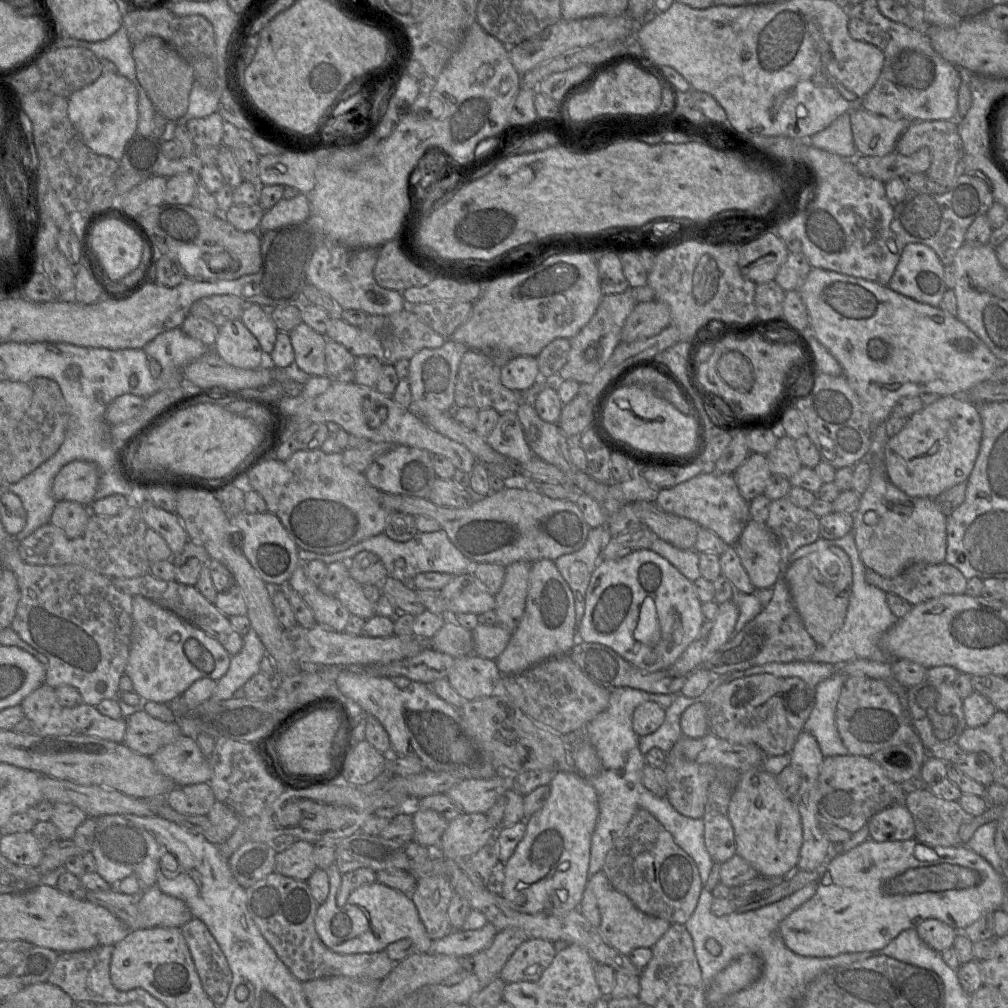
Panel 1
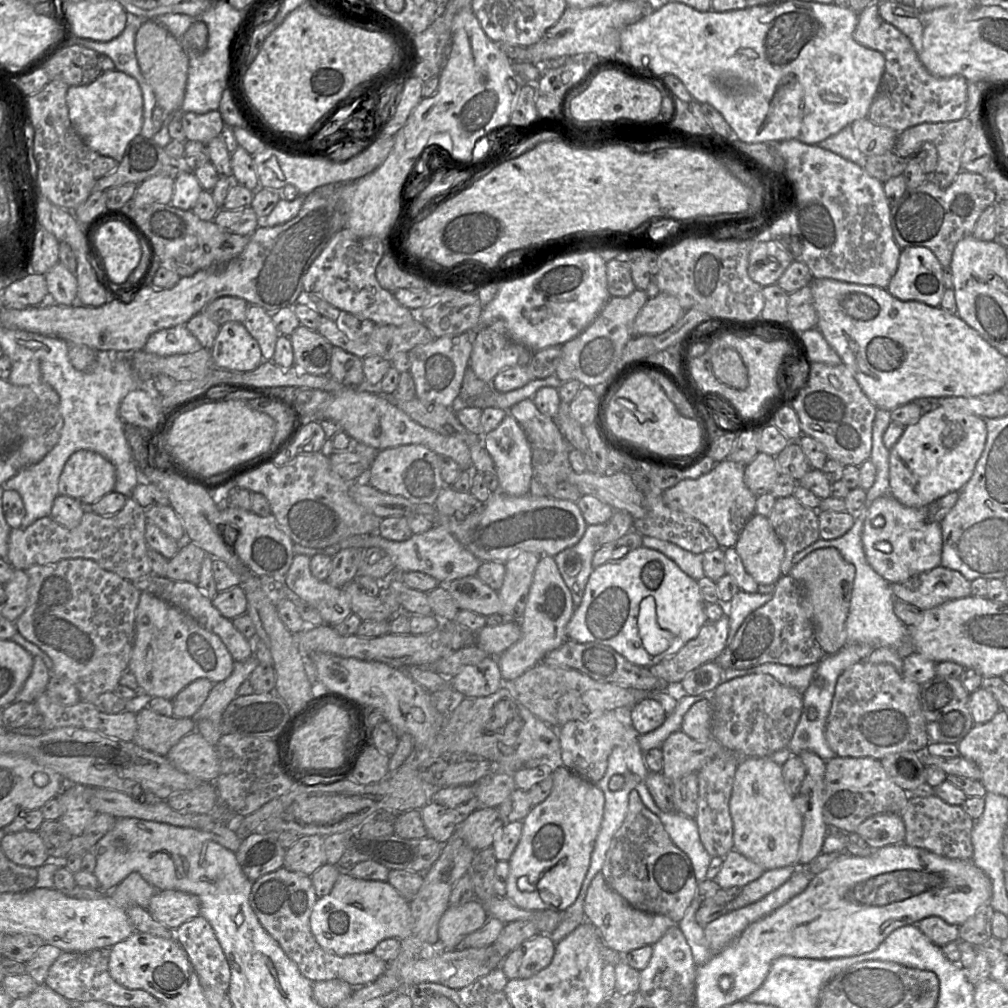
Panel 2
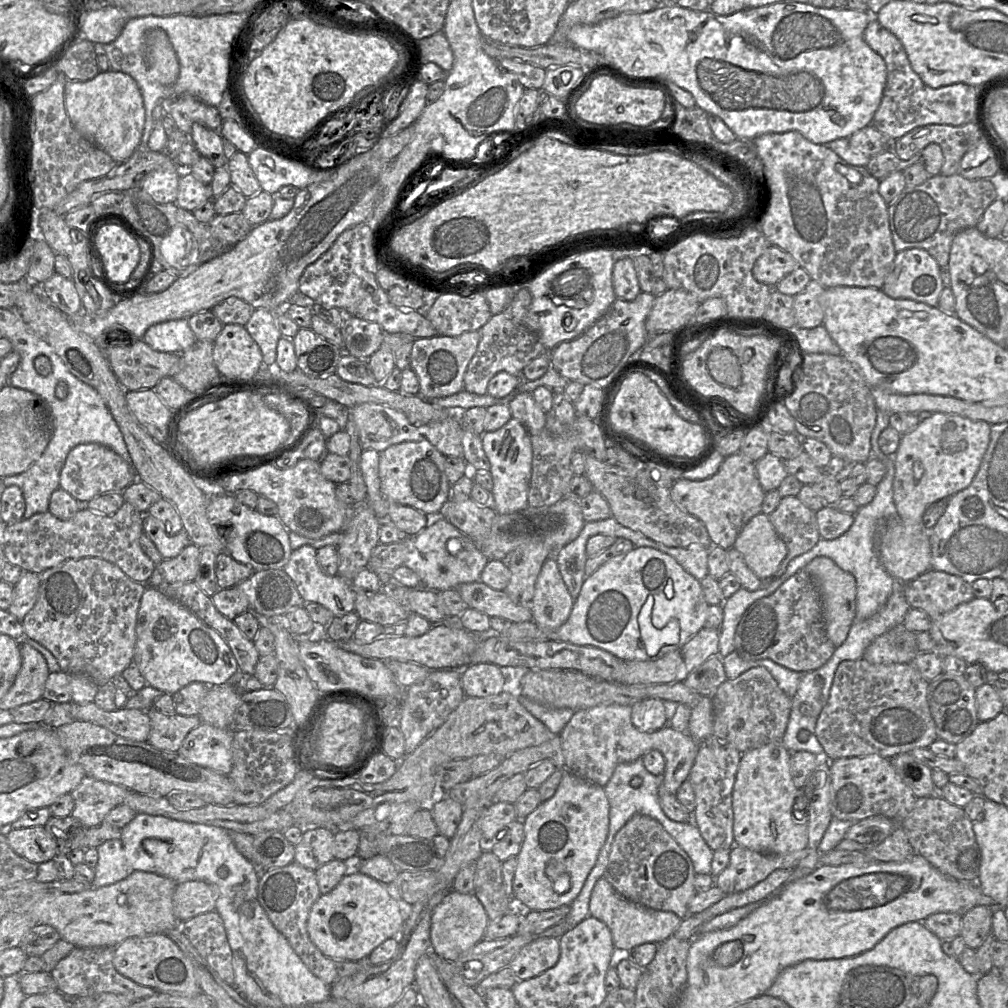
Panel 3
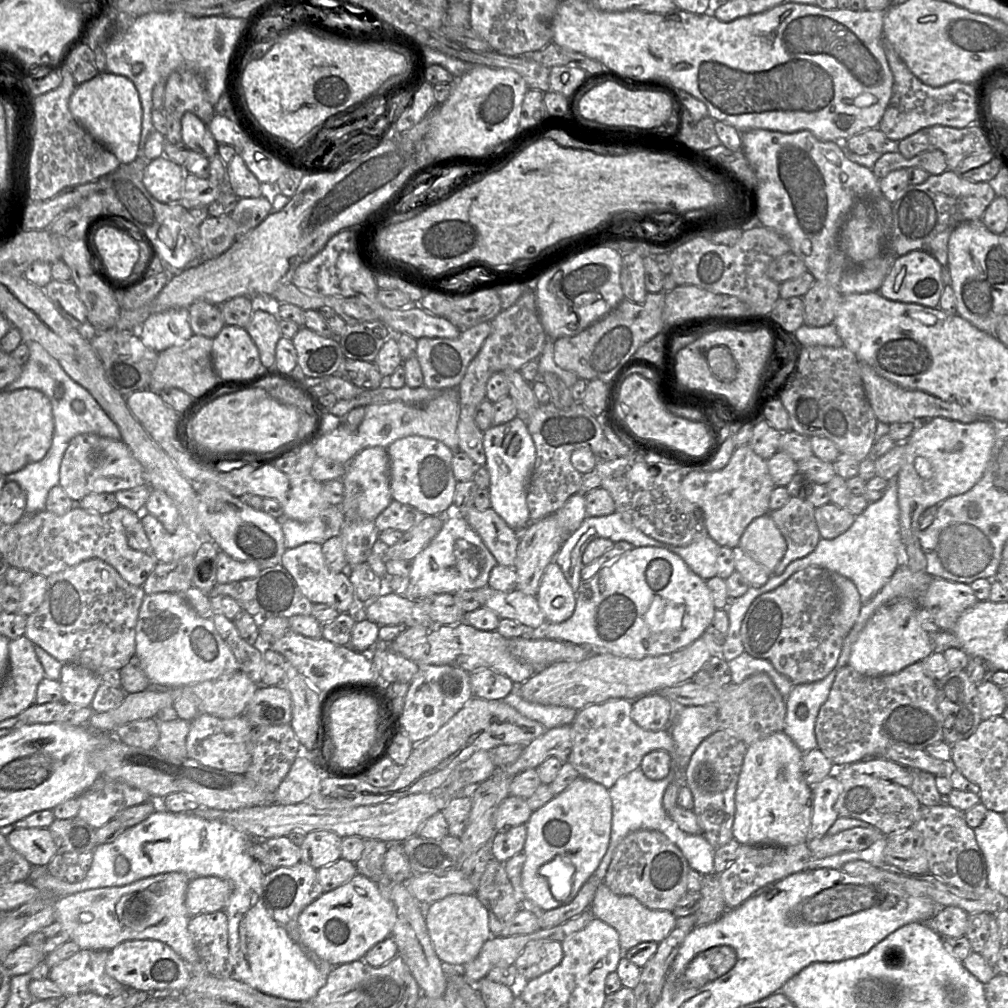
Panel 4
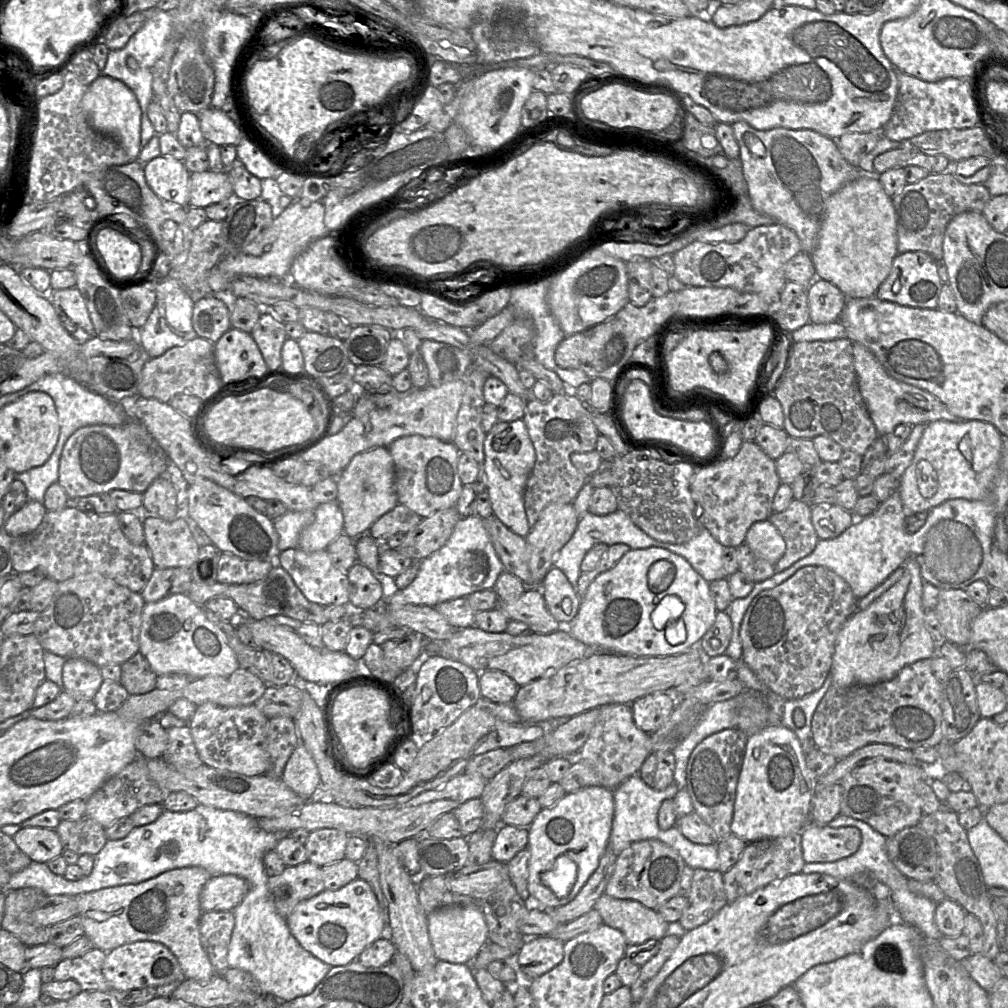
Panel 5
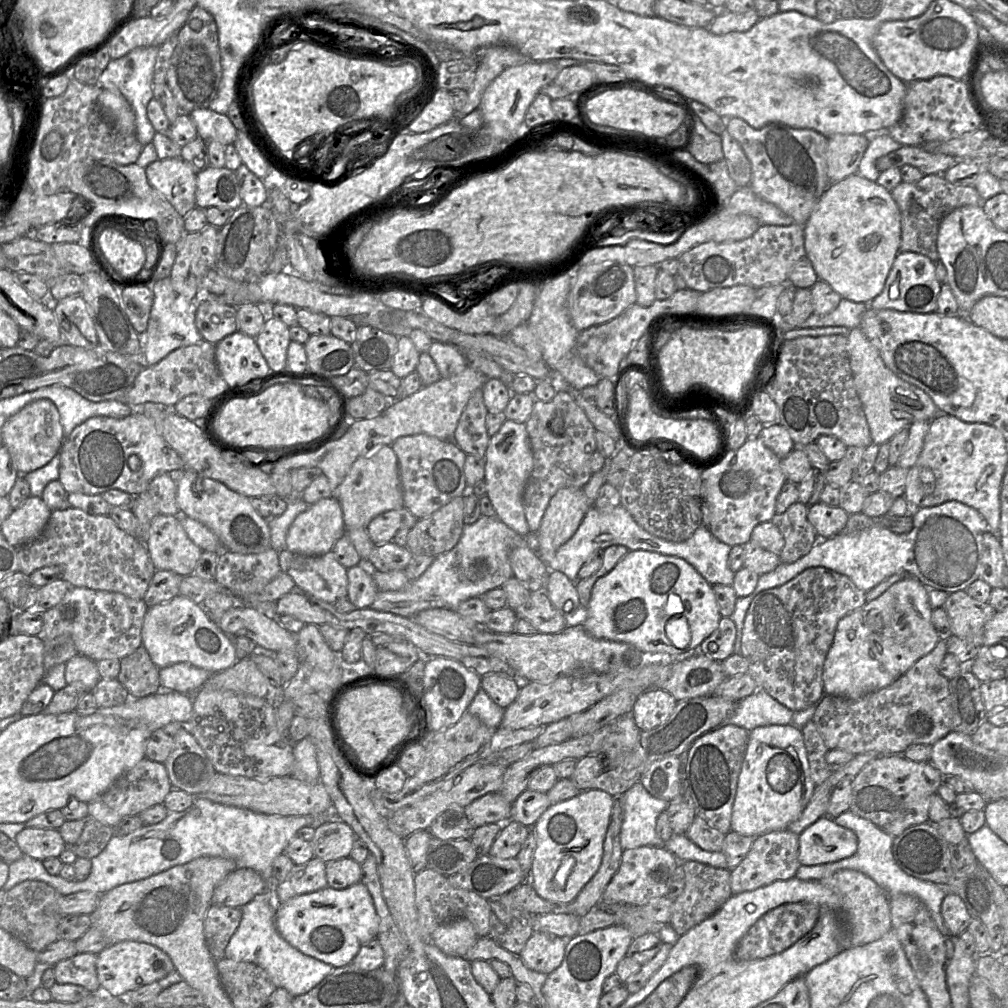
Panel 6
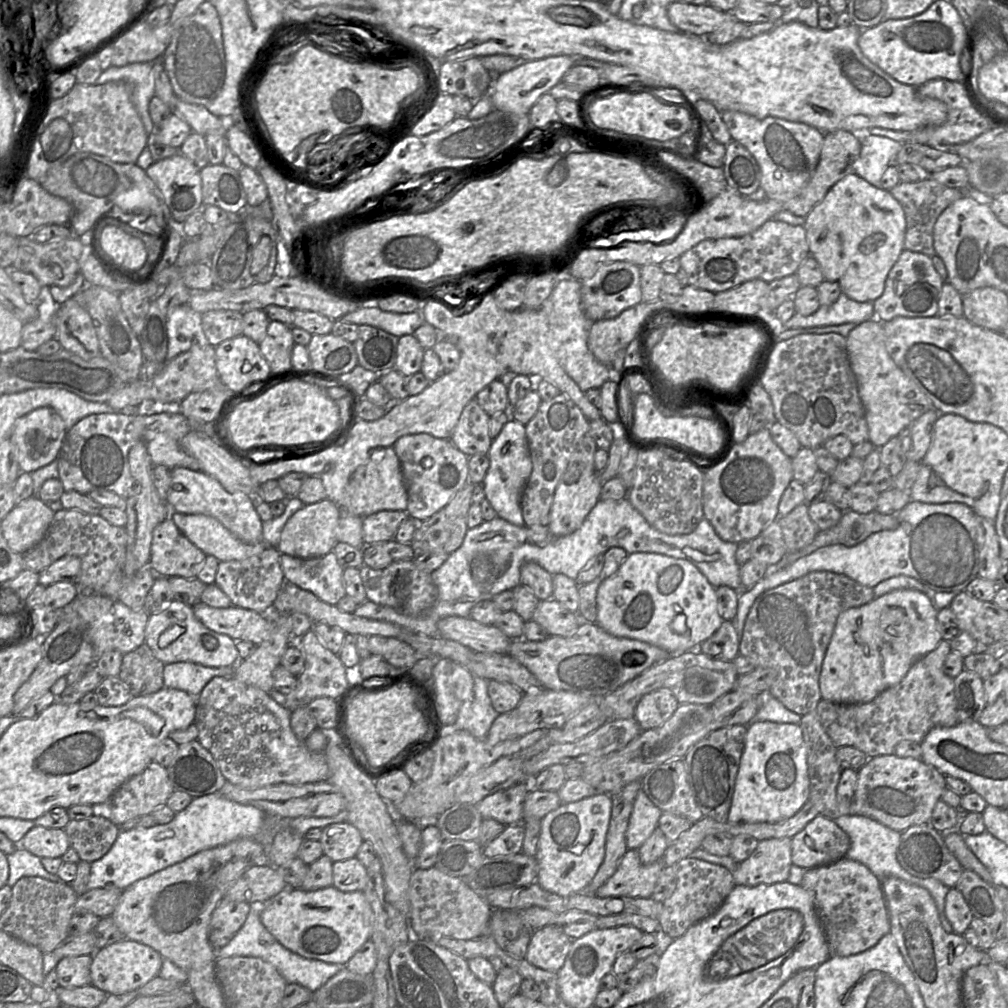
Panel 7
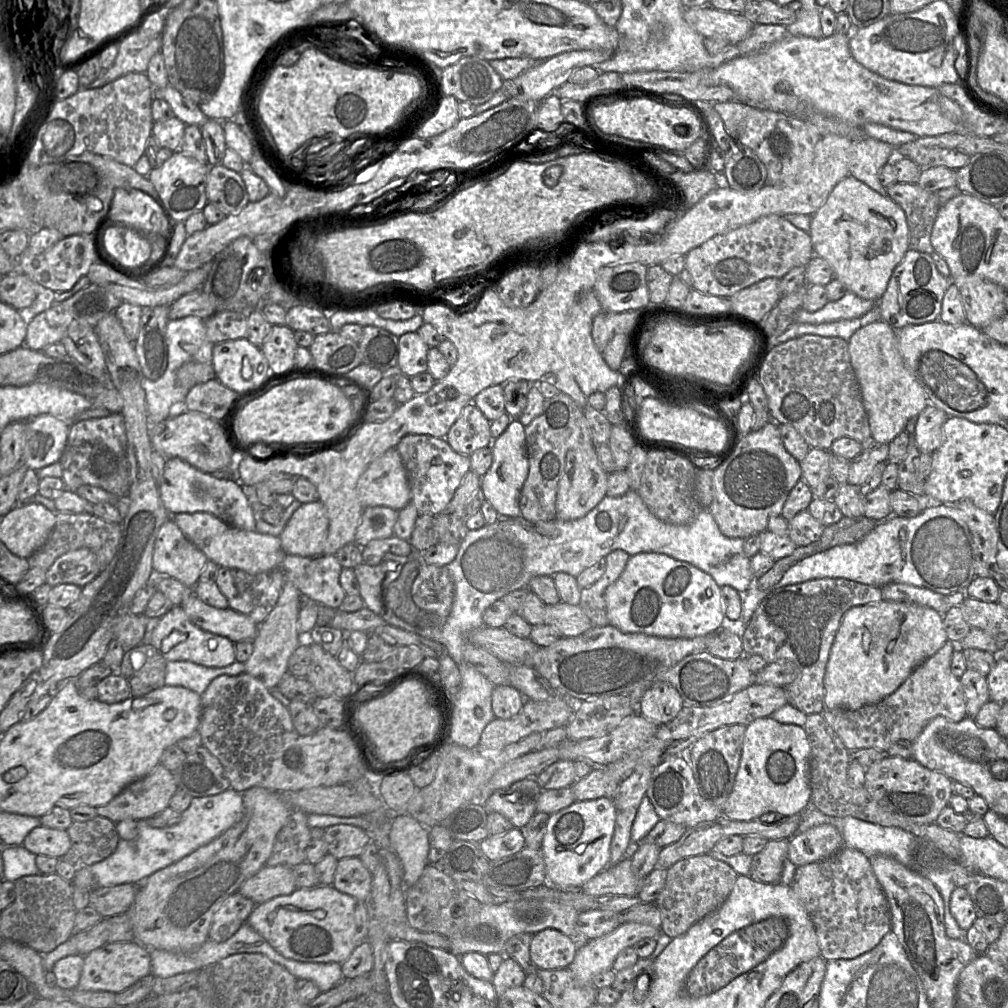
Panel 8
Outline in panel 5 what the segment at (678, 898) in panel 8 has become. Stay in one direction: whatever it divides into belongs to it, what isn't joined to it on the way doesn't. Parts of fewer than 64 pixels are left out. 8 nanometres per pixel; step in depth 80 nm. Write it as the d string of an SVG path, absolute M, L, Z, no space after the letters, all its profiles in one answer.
M694 869L687 906L679 923L686 930L693 930L712 919L726 904L723 873Z

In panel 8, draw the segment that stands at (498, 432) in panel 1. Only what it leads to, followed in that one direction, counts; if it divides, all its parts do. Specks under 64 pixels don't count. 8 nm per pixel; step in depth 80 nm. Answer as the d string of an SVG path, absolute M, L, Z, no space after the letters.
M511 420L502 435L493 439L491 450L492 465L487 473L481 477L481 490L485 499L500 515L519 517L522 515L519 506L520 492L529 472L525 427L518 420Z

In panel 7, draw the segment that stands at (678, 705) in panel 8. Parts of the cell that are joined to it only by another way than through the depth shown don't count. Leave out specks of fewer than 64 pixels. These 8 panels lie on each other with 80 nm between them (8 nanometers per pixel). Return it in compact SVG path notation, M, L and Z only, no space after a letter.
M660 688L639 700L633 718L642 730L651 730L670 719L679 705L669 689Z

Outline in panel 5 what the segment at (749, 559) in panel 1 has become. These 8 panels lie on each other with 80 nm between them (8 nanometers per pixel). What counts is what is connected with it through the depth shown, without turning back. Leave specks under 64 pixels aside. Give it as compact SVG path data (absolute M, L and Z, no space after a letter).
M768 519L755 522L749 528L744 544L756 556L773 565L776 565L786 550L785 540Z

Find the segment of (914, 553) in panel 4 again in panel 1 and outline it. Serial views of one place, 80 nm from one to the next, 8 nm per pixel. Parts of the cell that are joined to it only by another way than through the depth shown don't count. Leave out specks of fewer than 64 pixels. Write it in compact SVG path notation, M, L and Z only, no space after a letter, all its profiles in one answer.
M965 395L940 396L934 403L911 415L896 435L887 439L885 470L890 482L910 497L935 498L951 487L966 482L976 462L982 439L982 422L977 404Z

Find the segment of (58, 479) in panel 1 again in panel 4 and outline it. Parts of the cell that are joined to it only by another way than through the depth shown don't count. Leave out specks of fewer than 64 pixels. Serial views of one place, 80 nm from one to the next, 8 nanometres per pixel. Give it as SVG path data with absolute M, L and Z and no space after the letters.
M93 433L77 435L70 441L60 465L59 485L74 502L89 494L116 493L144 484L147 483L143 467L122 439Z

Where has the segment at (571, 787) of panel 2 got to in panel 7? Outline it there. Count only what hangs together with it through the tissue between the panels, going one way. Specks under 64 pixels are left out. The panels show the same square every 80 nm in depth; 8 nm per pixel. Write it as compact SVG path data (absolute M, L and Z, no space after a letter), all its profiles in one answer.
M597 793L577 802L562 804L541 819L541 833L535 858L538 863L536 882L543 889L561 896L587 889L605 857L611 811L611 796Z

